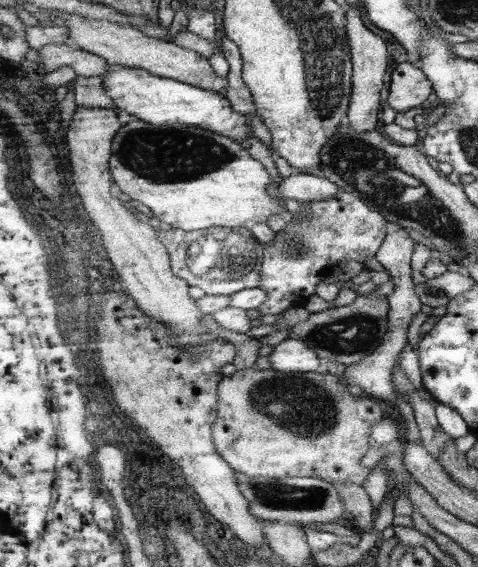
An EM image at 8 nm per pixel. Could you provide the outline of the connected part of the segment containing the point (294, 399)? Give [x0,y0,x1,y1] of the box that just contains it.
[212,366,384,485]

